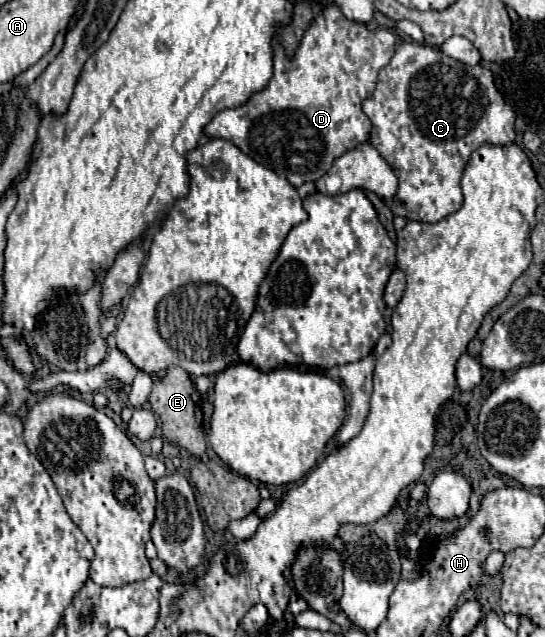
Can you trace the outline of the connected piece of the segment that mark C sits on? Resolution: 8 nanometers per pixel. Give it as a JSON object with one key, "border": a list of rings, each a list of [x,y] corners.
{"border":[[[403,42],[395,48],[391,62],[379,72],[375,92],[363,102],[363,110],[373,122],[369,142],[399,178],[399,190],[393,198],[391,210],[395,216],[417,222],[439,222],[461,208],[463,194],[459,182],[473,150],[487,142],[509,144],[515,140],[515,114],[497,92],[491,70],[461,64],[445,56],[439,48],[417,42]]]}

